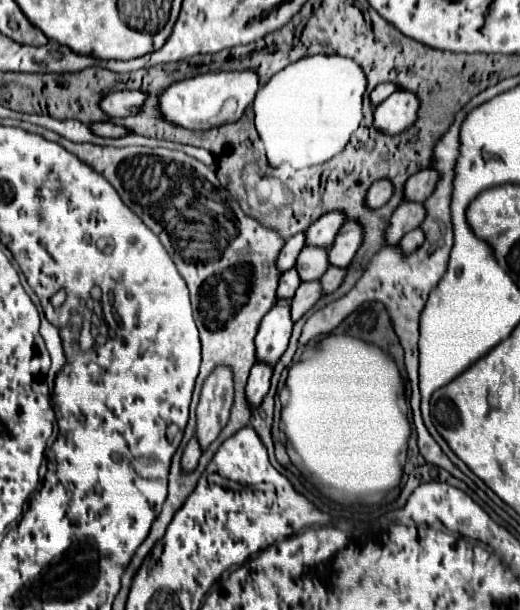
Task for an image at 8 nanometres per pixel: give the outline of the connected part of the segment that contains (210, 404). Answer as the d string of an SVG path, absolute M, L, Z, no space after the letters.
M218 366L204 382L196 412L198 418L196 438L202 452L218 438L220 430L226 426L232 400L234 400L234 384L230 368Z

